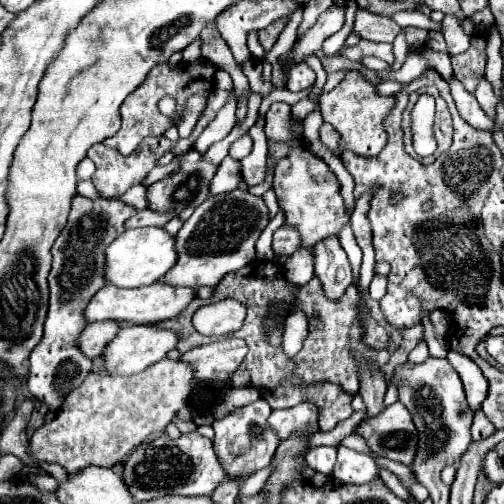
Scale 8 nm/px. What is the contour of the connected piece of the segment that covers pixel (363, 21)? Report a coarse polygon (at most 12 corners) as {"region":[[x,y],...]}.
{"region":[[356,12],[354,28],[362,40],[394,42],[402,28],[370,12]]}

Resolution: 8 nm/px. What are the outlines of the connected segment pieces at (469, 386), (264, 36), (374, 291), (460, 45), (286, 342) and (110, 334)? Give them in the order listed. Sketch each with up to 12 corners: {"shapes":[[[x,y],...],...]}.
{"shapes":[[[448,352],[448,362],[458,372],[472,412],[482,408],[488,382],[480,368]],[[288,18],[272,22],[258,32],[258,40],[266,52],[274,46]],[[374,274],[370,296],[380,300],[386,294],[386,276]],[[446,14],[442,20],[444,40],[450,56],[470,48],[470,36],[458,18]],[[296,307],[286,319],[282,348],[294,357],[308,335],[308,319]],[[114,320],[90,322],[78,346],[100,356],[120,332]]]}

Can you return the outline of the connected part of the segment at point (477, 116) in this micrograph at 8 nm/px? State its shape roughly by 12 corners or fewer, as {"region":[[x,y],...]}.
{"region":[[456,76],[448,80],[458,112],[472,128],[494,132],[474,94]]}

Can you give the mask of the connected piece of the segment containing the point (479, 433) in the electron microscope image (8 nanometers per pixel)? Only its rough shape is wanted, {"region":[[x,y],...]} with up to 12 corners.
{"region":[[476,412],[472,424],[472,442],[492,436],[496,428],[482,412]]}

